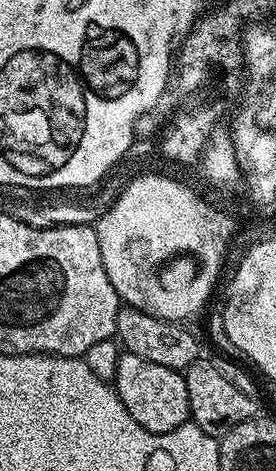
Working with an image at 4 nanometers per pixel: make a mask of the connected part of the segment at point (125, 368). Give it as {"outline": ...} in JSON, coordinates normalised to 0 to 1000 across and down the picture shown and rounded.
{"outline":[[[438,747],[413,824],[442,864],[471,873],[471,890],[547,919],[634,919],[685,892],[688,847],[674,839],[674,805],[649,783],[543,771],[514,754]]]}

